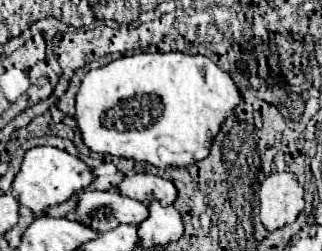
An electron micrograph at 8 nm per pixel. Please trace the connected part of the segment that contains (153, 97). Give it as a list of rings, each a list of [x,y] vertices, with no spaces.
[[[181,52],[167,54],[135,54],[113,60],[97,70],[89,70],[75,98],[75,122],[83,142],[99,154],[127,156],[157,168],[191,166],[209,154],[211,142],[223,126],[225,118],[241,102],[241,94],[227,72],[217,68],[205,56],[189,56]]]

